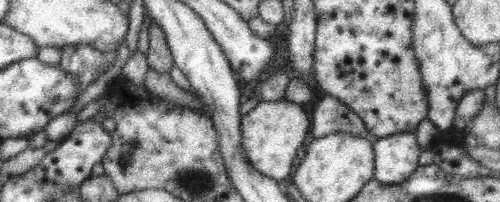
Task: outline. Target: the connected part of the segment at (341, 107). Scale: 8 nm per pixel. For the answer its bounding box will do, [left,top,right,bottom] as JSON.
[311,95,375,141]

